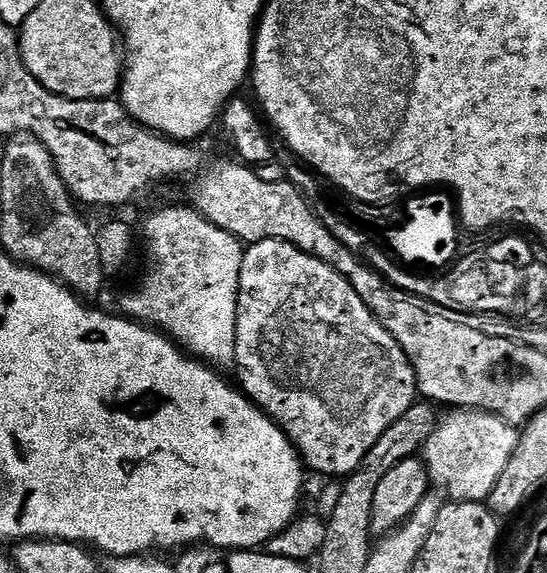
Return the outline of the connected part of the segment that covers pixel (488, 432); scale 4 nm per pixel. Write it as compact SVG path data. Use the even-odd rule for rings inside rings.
M457 408L448 413L444 420L442 417L436 423L421 449L427 477L436 489L444 488L452 501L486 501L493 486L497 486L497 478L501 478L501 470L505 470L509 458L517 450L520 429L500 416L473 408Z

